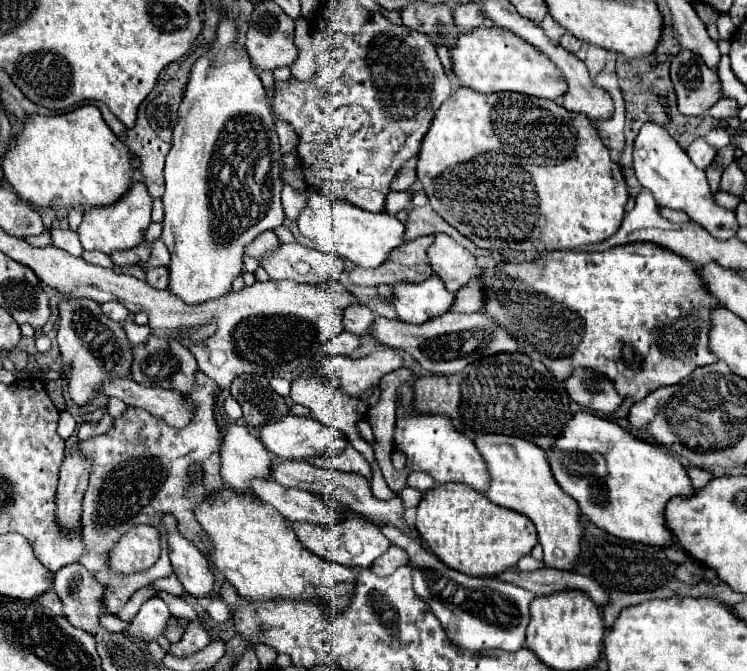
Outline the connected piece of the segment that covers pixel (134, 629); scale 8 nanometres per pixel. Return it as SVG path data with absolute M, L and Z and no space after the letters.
M158 596L156 598L150 598L142 604L140 612L136 614L136 618L132 620L130 624L130 636L132 638L138 638L142 636L146 642L152 640L152 638L158 638L158 642L162 644L166 638L162 636L164 628L166 628L166 622L170 618L170 610L166 606L164 600L160 600Z

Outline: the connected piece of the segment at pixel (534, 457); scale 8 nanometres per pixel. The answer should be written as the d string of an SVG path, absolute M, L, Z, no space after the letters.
M482 434L474 440L474 444L484 456L492 478L486 498L498 506L520 512L534 522L538 540L544 548L546 566L558 570L574 570L584 538L584 524L580 520L582 514L578 504L568 494L564 494L564 490L560 490L552 478L544 450L524 438L504 434Z

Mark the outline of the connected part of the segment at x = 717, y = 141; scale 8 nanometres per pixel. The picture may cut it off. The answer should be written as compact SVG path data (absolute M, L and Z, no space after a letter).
M714 128L714 130L706 136L706 142L712 144L712 146L716 146L716 148L724 148L724 146L730 144L730 136L728 136L722 128Z

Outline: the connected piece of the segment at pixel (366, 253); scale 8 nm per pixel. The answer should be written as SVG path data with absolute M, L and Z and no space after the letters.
M336 202L332 206L332 212L334 212L332 230L322 230L324 236L312 236L312 238L314 238L314 242L322 244L324 250L338 252L342 258L350 260L356 266L378 268L380 264L384 264L388 260L392 250L396 250L404 244L406 226L396 216L356 210L354 206L348 206L348 202Z

